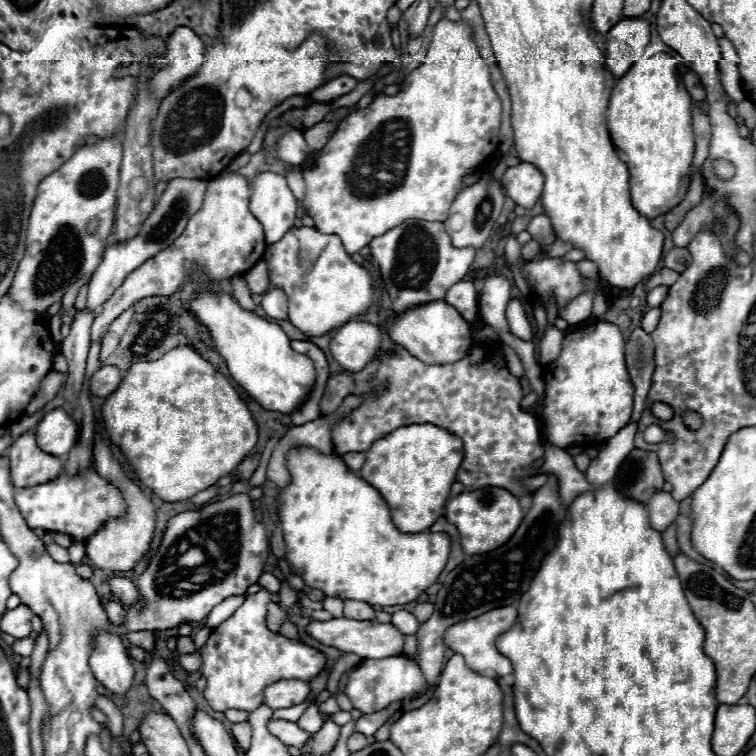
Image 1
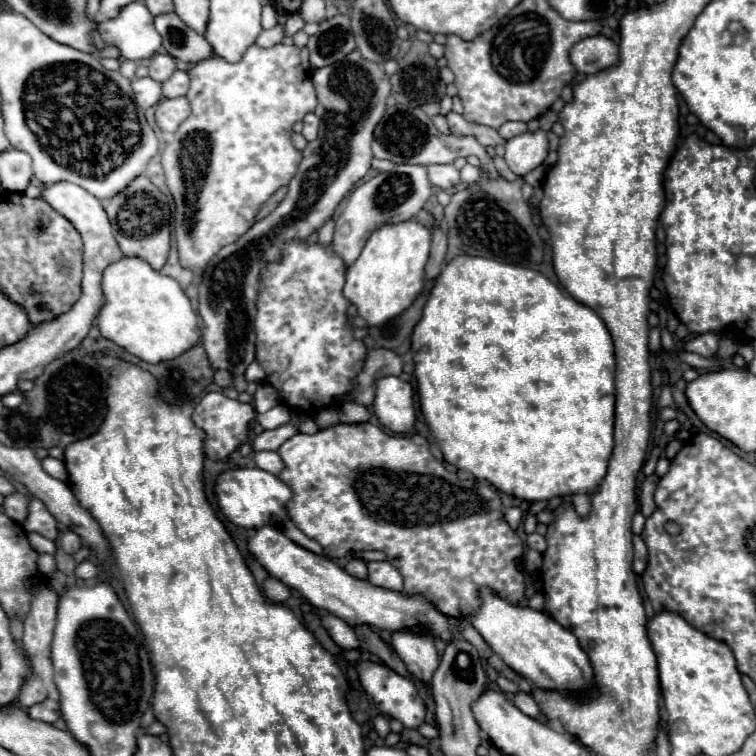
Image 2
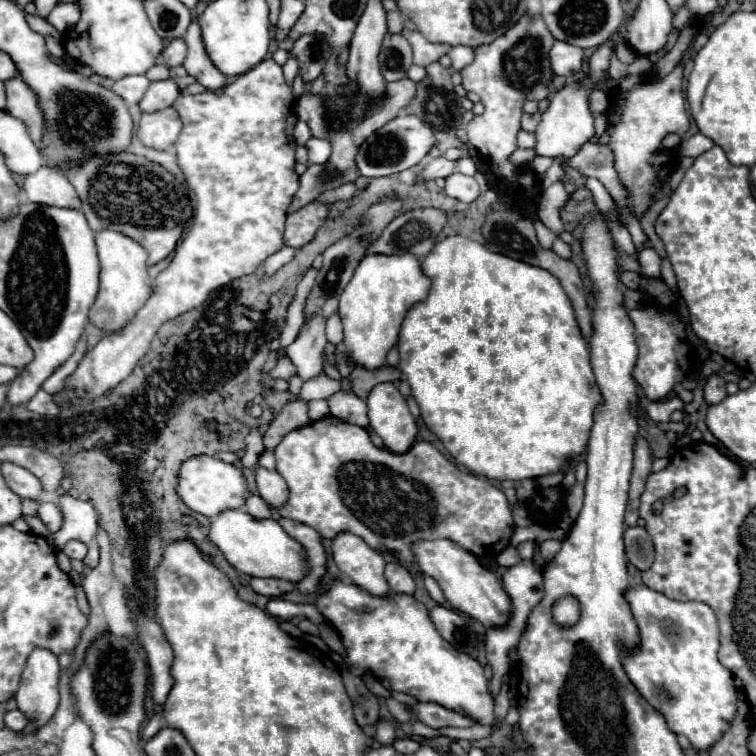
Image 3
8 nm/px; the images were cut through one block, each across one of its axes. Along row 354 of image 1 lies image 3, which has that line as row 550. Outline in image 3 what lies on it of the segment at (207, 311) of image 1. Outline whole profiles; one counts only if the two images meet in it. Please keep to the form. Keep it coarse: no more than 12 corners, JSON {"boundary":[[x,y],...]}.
{"boundary":[[244,508],[208,538],[240,572],[298,584],[304,548]]}

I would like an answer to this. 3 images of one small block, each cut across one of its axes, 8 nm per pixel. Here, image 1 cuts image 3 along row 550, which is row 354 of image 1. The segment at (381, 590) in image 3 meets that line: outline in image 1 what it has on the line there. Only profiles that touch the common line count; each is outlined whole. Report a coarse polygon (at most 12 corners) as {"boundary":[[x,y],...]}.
{"boundary":[[348,322],[330,340],[348,372],[364,370],[380,352],[370,322]]}

